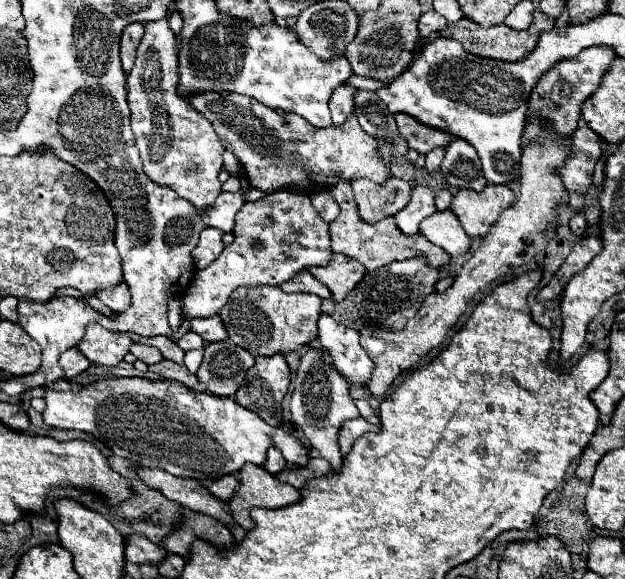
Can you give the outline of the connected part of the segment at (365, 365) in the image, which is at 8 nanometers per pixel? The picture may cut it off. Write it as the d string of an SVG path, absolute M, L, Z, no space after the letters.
M331 315L319 317L319 341L333 367L347 379L367 383L373 371L373 361L359 345L359 331L337 323Z

